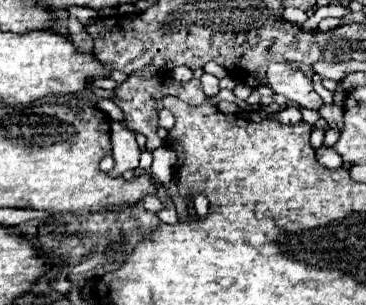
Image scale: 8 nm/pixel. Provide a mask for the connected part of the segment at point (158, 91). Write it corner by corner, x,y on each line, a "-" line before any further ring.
146,66
144,70
138,70
134,74
128,76
128,80
124,84
120,84
120,88
116,90
116,98
114,102
124,110
126,114
126,120
124,124
134,130
134,132
140,132
148,138
146,142
146,150
154,152
156,148
160,148
164,142
158,138
156,130
158,130
158,112
162,110
162,98
164,96
176,96
180,100
184,100
186,104
190,106
200,106
204,100
206,100
206,94
202,92
202,86
200,86
200,80
192,78
190,82
176,82
172,76
168,74
160,74
154,66

